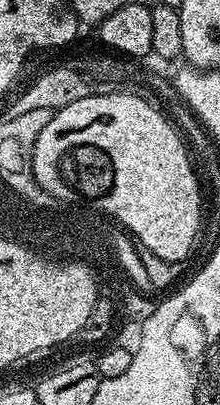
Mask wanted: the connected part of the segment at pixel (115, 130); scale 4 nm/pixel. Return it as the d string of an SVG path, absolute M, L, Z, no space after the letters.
M137 92L124 94L108 94L107 96L87 96L87 100L75 100L75 104L67 104L62 110L54 113L51 124L39 132L39 140L35 140L33 149L33 175L40 186L47 190L53 190L54 196L69 197L77 201L85 201L103 215L112 219L117 226L124 228L144 249L150 250L155 257L163 262L186 261L185 257L193 250L193 241L197 238L197 229L201 226L201 186L197 183L197 174L193 171L193 162L177 135L177 130L148 102L140 98Z

